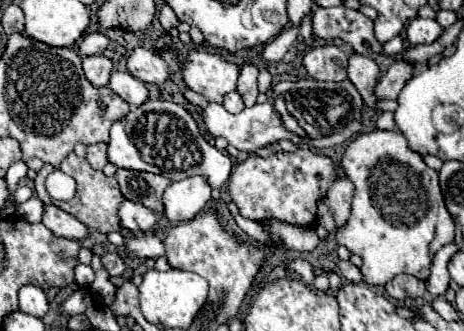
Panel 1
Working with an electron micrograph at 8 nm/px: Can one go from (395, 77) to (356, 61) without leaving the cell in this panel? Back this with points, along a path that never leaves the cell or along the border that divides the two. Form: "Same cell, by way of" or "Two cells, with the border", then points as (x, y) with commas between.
Two cells, with the border (381, 74), (380, 80), (378, 80), (378, 83), (374, 88), (375, 99), (378, 102), (396, 100)

